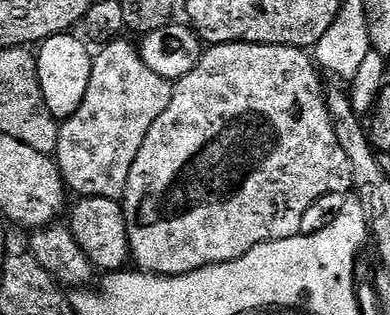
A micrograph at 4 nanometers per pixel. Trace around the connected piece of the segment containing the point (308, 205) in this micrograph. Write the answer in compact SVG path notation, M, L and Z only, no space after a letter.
M220 42L204 49L203 59L189 72L189 76L178 79L174 83L171 103L161 116L149 128L149 136L145 136L145 144L141 144L141 152L137 152L137 160L133 160L133 168L127 181L125 195L125 213L127 231L131 244L131 255L140 271L165 276L181 276L197 272L206 266L216 266L222 262L232 262L243 258L247 252L257 248L257 244L265 244L273 240L285 240L304 233L303 221L307 213L322 198L330 194L343 194L352 189L351 165L345 148L337 140L337 132L333 128L333 120L329 116L325 85L321 79L321 71L312 55L306 49L297 46L262 46L256 42Z

